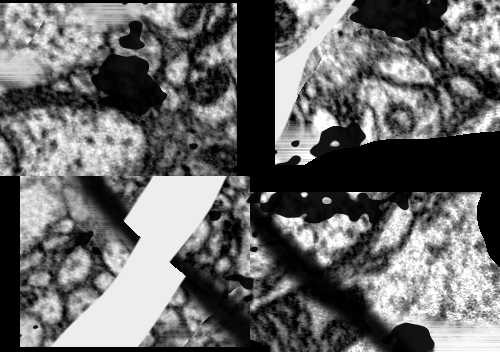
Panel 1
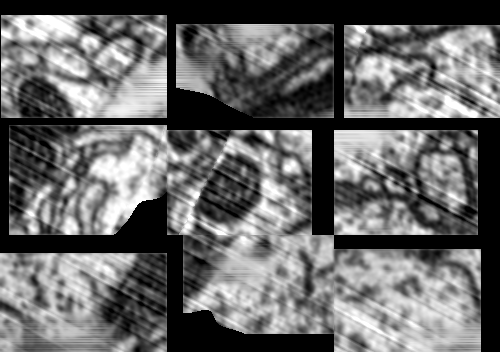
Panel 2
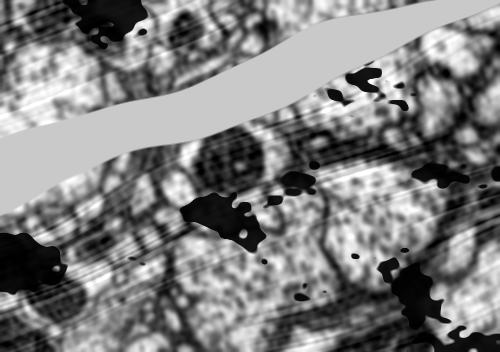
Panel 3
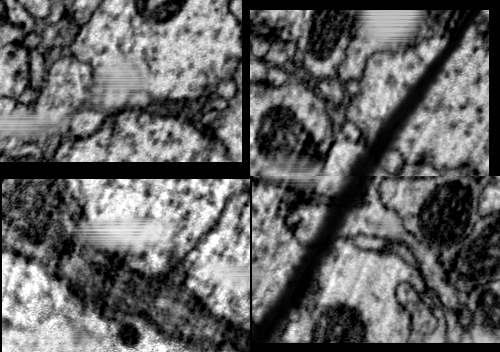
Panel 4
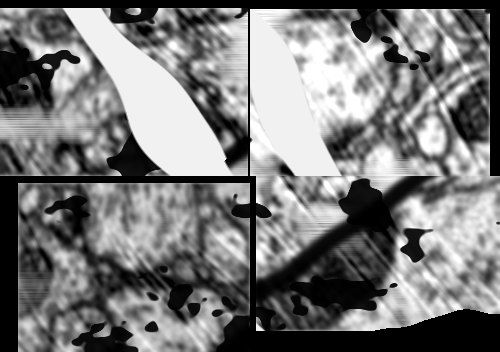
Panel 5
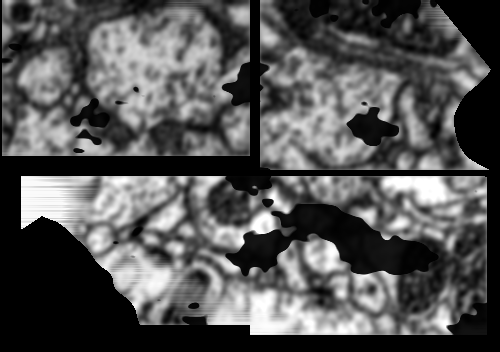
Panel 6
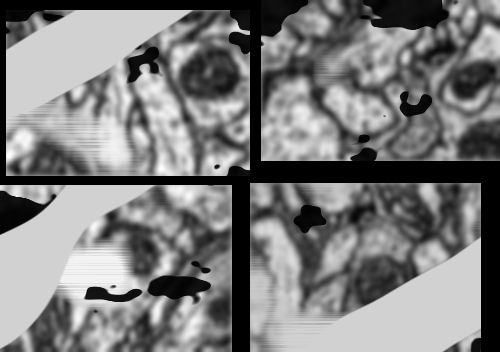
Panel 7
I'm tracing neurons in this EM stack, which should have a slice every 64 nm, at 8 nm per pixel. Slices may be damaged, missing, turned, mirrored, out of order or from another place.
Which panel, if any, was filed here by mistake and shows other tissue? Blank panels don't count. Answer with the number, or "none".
7

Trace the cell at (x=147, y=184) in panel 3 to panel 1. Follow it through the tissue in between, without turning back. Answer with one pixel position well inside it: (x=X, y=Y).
(x=78, y=267)

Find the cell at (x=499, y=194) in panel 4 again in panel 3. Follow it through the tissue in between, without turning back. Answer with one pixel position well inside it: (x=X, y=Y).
(x=6, y=300)

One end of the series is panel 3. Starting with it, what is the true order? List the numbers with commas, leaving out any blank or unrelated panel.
3, 1, 5, 6, 2, 4

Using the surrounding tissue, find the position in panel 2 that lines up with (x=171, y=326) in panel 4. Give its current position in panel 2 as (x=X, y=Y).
(x=220, y=242)

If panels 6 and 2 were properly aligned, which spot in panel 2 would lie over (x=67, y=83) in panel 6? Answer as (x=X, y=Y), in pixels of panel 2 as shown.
(x=423, y=187)

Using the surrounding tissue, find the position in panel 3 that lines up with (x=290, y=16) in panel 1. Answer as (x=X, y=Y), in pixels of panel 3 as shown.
(x=82, y=293)

